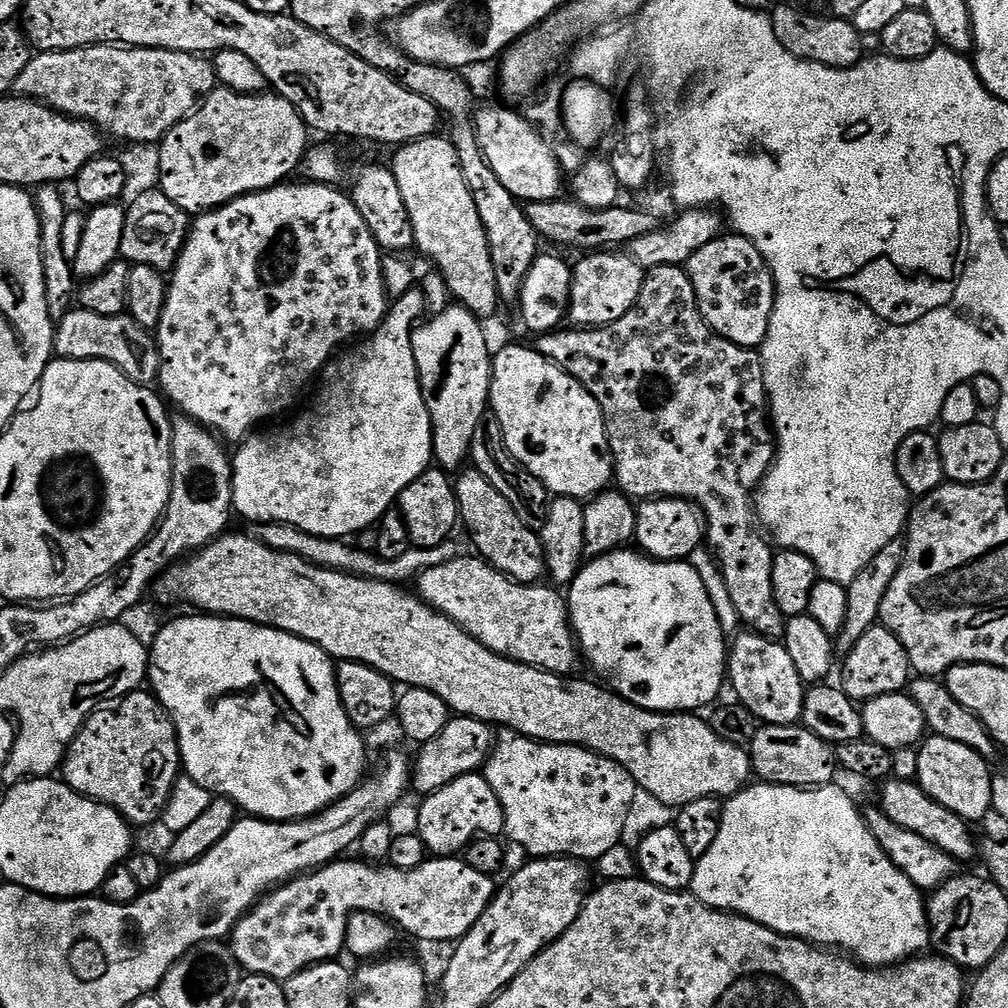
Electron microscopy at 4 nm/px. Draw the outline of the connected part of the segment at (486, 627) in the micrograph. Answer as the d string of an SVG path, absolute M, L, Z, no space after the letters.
M467 554L421 572L418 584L418 595L425 604L449 616L492 652L556 676L571 677L575 673L578 645L568 619L568 601L556 593L559 591L555 587L520 584L479 558L471 560Z

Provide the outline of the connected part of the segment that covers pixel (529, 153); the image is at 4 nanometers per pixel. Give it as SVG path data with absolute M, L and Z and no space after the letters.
M478 108L474 112L478 146L482 146L490 170L498 174L498 182L521 202L557 199L563 188L565 191L566 180L553 145L548 145L528 121L508 108Z

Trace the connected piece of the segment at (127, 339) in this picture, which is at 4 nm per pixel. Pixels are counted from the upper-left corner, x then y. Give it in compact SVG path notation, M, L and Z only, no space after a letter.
M76 306L54 328L54 352L61 360L105 360L135 384L152 386L160 375L160 351L153 333L127 314L103 316Z

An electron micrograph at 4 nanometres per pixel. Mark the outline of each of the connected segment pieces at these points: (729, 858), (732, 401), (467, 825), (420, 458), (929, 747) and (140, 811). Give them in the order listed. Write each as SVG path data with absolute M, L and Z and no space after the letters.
M756 782L727 797L718 839L696 860L690 891L706 906L734 912L778 934L797 936L825 950L839 950L865 968L899 966L929 947L925 897L886 858L874 834L870 834L861 809L856 809L855 802L836 787L791 788Z
M679 264L647 269L642 294L638 294L638 302L634 302L634 306L630 306L630 310L626 310L626 314L622 314L622 318L618 318L618 322L610 322L601 328L572 326L569 329L569 332L557 330L543 333L537 339L540 341L535 341L534 347L545 358L553 360L563 372L573 376L599 402L600 408L604 412L608 448L612 452L614 465L614 480L619 491L636 502L654 500L662 496L676 496L680 500L693 500L704 512L708 523L706 544L720 566L720 576L726 582L728 597L730 602L734 602L734 610L738 614L740 624L747 631L756 632L760 636L766 637L767 640L780 640L784 635L786 617L778 607L778 602L774 602L774 548L769 537L758 527L754 503L756 489L764 481L768 471L772 468L772 461L776 459L776 445L768 411L768 391L764 385L764 367L760 361L759 351L739 348L734 342L719 336L704 321L700 307L696 305L694 286L690 282L687 271Z
M482 774L458 778L442 786L442 790L423 797L422 803L418 835L428 847L429 853L437 857L448 858L463 853L472 841L480 837L496 838L504 831L503 806L498 800L498 794L491 789Z
M420 290L410 291L395 300L375 332L328 361L312 405L293 424L277 432L257 431L235 449L230 460L232 507L239 515L241 512L246 519L256 520L257 525L289 524L306 534L330 540L352 538L355 532L379 525L382 517L399 501L402 490L421 476L434 460L432 419L420 389L412 345L412 333L423 312L424 296Z
M929 735L918 748L918 770L916 780L921 790L934 802L946 806L946 810L954 810L969 822L980 820L992 812L992 781L989 761L979 756L970 746L962 746L962 742L950 742L950 738Z
M148 690L131 692L111 706L97 708L72 739L62 765L62 779L65 784L78 794L97 800L99 804L109 804L132 826L152 824L155 820L157 823L163 817L164 807L170 798L176 777L181 772L180 747L172 718Z

